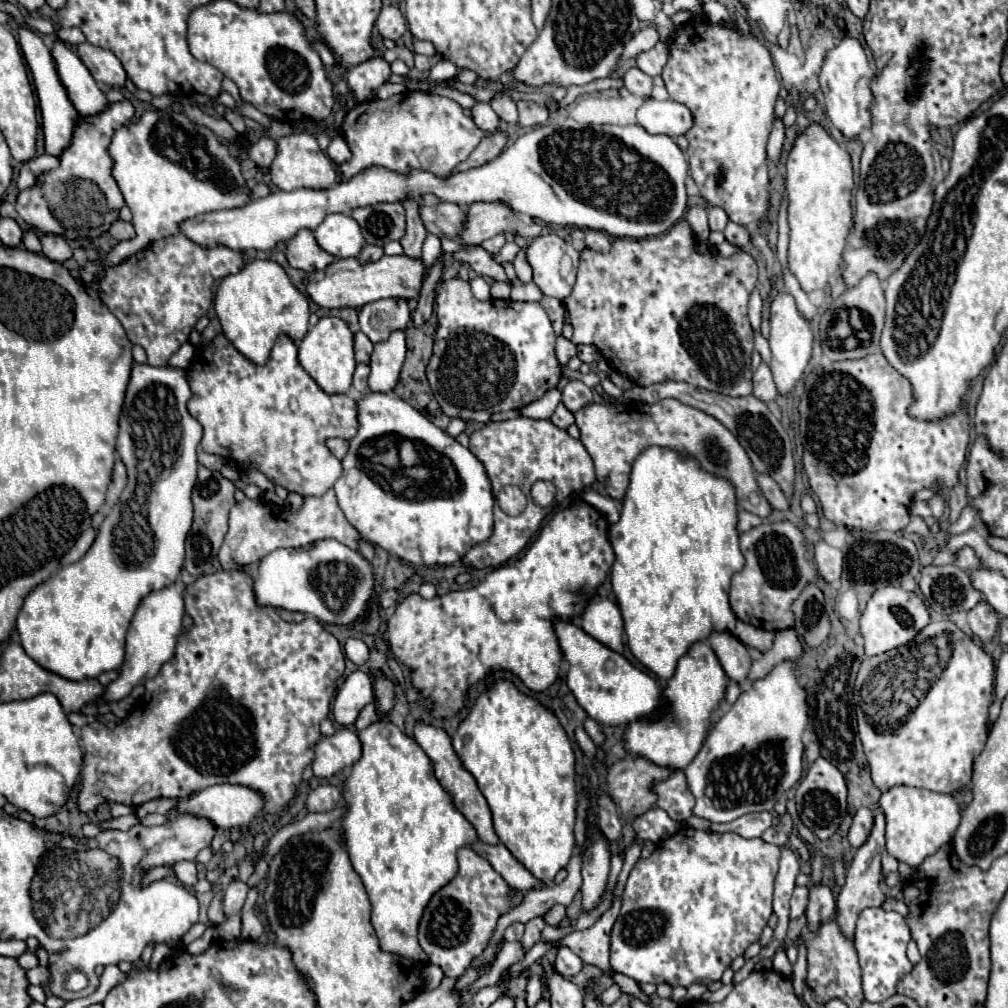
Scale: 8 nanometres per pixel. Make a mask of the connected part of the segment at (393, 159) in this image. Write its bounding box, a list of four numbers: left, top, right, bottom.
[341,90,487,180]

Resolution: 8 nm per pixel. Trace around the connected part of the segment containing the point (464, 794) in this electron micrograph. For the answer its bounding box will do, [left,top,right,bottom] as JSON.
[415,724,499,844]

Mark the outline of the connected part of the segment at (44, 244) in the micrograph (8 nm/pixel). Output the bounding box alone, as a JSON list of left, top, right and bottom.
[41,234,71,262]

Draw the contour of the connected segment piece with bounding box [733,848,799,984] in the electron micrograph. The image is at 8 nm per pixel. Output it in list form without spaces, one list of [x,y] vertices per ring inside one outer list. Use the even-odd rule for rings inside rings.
[[[783,848],[781,860],[779,860],[779,872],[777,872],[777,878],[775,878],[775,898],[773,898],[773,912],[779,916],[779,924],[775,928],[775,938],[773,938],[773,942],[767,948],[761,950],[761,954],[757,958],[745,962],[743,970],[735,972],[733,977],[734,984],[743,981],[757,962],[761,962],[763,958],[773,956],[777,946],[785,940],[787,924],[789,924],[789,900],[791,900],[791,892],[795,888],[797,874],[799,874],[799,856],[793,850]]]

